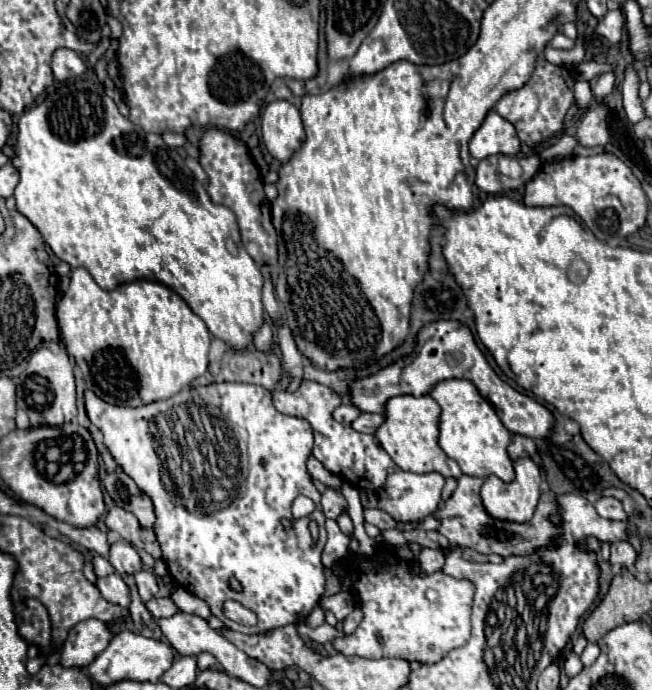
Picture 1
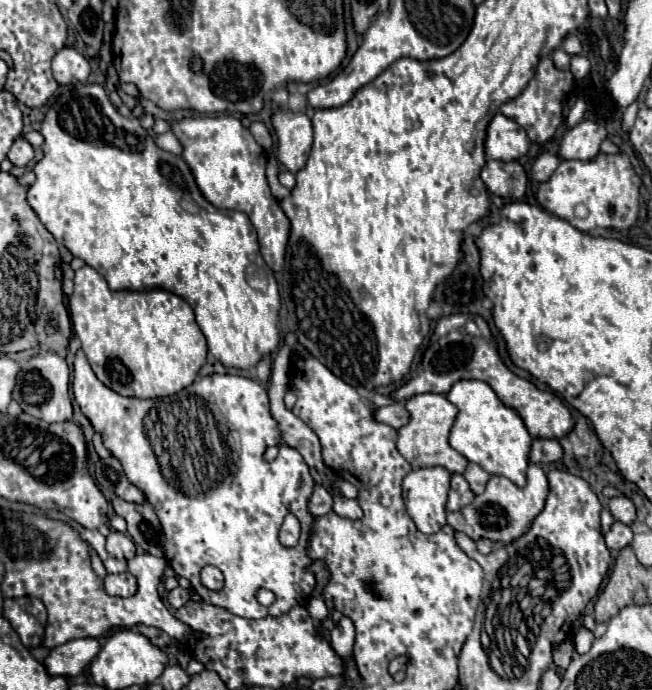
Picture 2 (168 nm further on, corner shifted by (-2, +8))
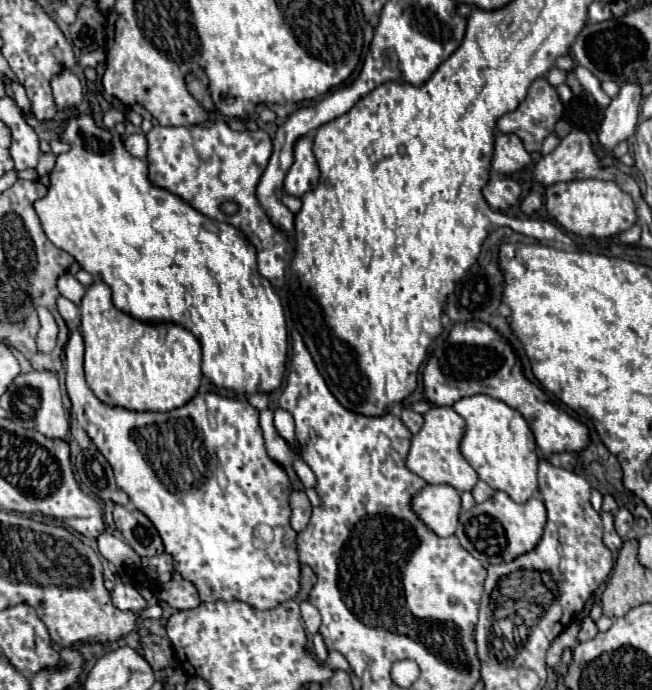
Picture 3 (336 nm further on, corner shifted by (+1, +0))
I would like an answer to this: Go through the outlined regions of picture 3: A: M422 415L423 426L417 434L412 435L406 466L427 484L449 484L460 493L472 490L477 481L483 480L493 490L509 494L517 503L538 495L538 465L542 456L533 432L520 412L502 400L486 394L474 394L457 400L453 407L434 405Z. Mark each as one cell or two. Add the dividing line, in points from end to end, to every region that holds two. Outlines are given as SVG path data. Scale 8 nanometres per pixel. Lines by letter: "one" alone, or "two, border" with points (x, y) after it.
A: two, border (452, 407), (465, 424), (458, 450), (480, 479)

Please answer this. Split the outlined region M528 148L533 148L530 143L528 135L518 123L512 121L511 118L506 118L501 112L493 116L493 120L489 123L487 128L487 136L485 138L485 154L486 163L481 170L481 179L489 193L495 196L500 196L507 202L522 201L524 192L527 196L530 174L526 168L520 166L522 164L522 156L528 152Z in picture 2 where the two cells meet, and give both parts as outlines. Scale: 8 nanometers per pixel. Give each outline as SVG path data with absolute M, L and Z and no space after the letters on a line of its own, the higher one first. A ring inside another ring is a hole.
M498 111L487 128L486 159L500 162L522 161L522 156L528 152L528 148L533 148L533 144L524 129Z
M487 160L481 170L481 179L489 193L500 196L507 202L522 201L527 196L530 174L520 166L522 162Z

